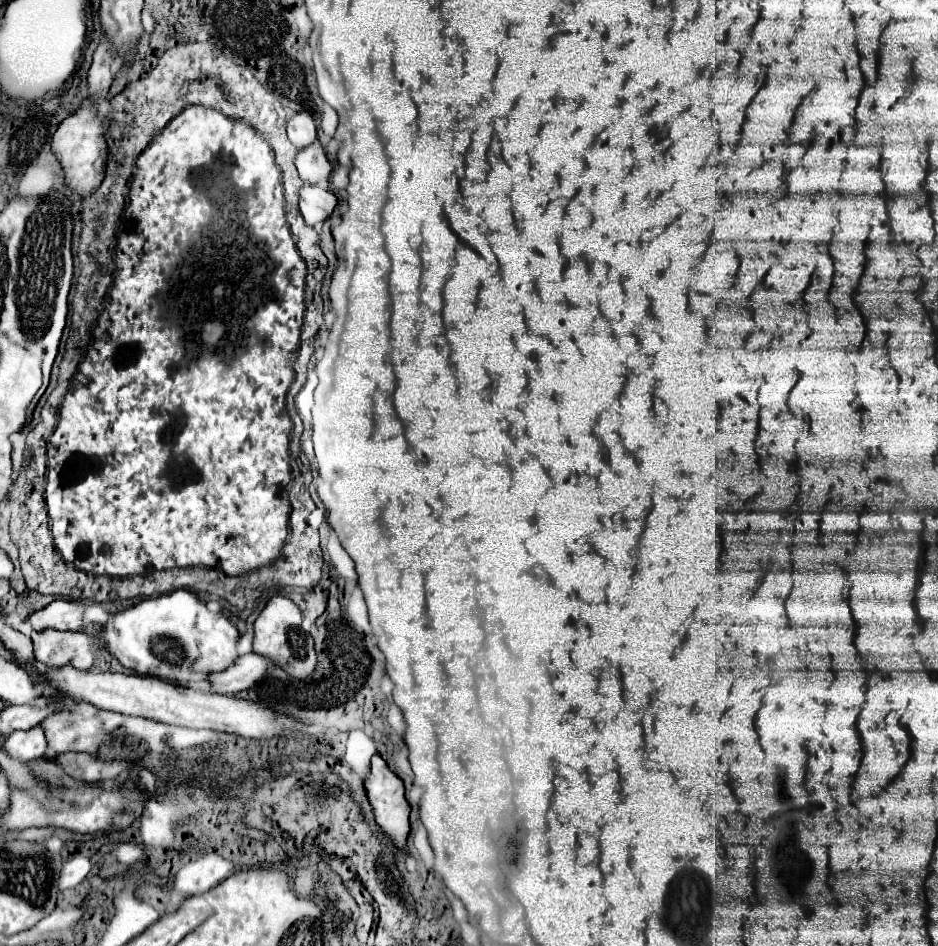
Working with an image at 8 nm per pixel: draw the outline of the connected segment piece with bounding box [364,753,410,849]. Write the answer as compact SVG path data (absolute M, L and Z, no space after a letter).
M376 753L370 761L370 773L364 779L364 787L374 807L378 825L400 849L406 849L406 837L410 831L408 827L410 805L404 799L402 781L388 769L380 753Z

